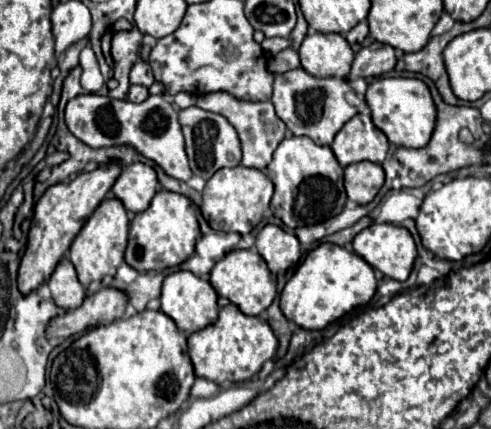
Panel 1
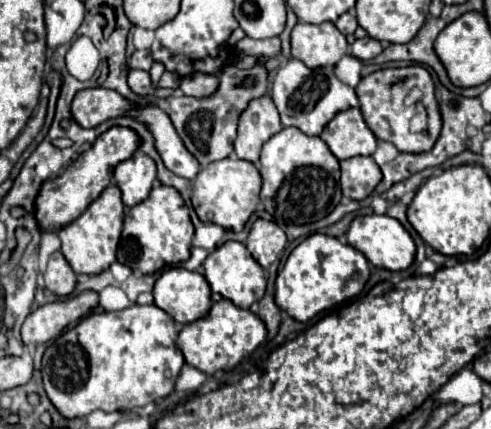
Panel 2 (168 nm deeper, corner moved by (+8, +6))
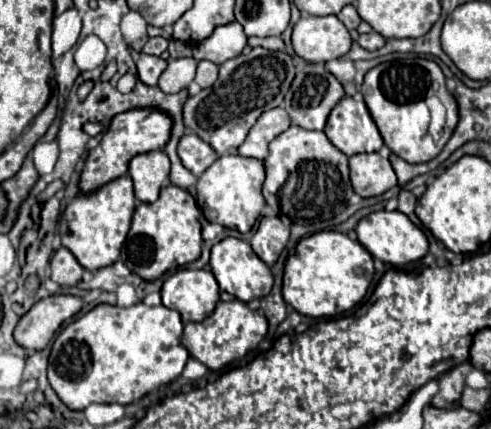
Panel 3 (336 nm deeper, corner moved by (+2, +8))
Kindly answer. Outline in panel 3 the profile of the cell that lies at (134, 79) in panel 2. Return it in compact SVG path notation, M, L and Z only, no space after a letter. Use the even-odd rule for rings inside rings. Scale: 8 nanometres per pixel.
M140 54L138 62L138 80L146 86L156 86L158 84L158 76L164 72L166 68L166 60L158 58L158 56L148 56L148 54Z

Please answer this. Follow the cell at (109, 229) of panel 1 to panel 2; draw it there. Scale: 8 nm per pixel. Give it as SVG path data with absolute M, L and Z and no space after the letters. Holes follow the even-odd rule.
M110 184L76 220L58 230L62 240L62 254L76 274L100 274L116 261L124 220L124 204L120 188Z

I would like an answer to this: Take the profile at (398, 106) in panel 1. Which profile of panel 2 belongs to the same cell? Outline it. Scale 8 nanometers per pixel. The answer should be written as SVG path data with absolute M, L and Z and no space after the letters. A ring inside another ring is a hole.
M414 64L414 66L404 66L404 68L376 70L360 80L360 84L356 86L356 96L360 100L360 110L364 114L364 120L368 122L368 128L372 130L372 134L376 134L378 140L386 140L386 142L394 144L398 148L398 152L406 152L406 154L422 154L422 152L432 150L432 144L438 140L440 130L442 130L442 118L440 118L440 106L434 96L432 76L424 66ZM412 88L422 90L422 94L424 94L422 98L424 98L424 104L426 104L426 110L430 116L430 130L424 136L410 132L410 120L414 118L416 108L406 106L404 98L410 94Z

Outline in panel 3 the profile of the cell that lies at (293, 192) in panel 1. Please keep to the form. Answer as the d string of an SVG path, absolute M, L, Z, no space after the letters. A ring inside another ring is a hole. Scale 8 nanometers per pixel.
M292 124L270 142L270 154L264 160L264 166L266 202L278 212L278 216L288 216L294 224L330 220L346 208L350 196L354 194L348 178L348 156L342 154L324 132Z

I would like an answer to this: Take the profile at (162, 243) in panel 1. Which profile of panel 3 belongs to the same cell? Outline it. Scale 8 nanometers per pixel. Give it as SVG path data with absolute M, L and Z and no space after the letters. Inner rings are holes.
M174 184L162 188L160 198L152 204L140 204L132 216L132 228L128 232L126 244L122 248L122 262L138 276L142 276L144 280L156 280L166 272L178 270L180 266L194 262L200 256L202 250L202 236L200 236L200 222L198 222L200 210L196 200L190 196L190 192L186 192L184 188L178 188Z

